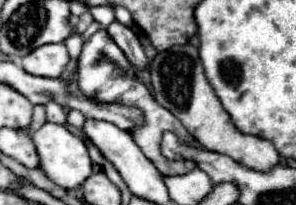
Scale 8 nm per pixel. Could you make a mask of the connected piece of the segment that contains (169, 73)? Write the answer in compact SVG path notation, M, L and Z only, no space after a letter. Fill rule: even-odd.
M182 44L158 52L156 58L150 62L150 74L152 74L154 98L184 124L184 128L200 142L200 146L226 154L232 160L260 172L268 172L280 162L280 156L274 144L270 144L270 140L238 132L238 128L230 120L230 114L222 108L212 84L204 74L196 46Z

